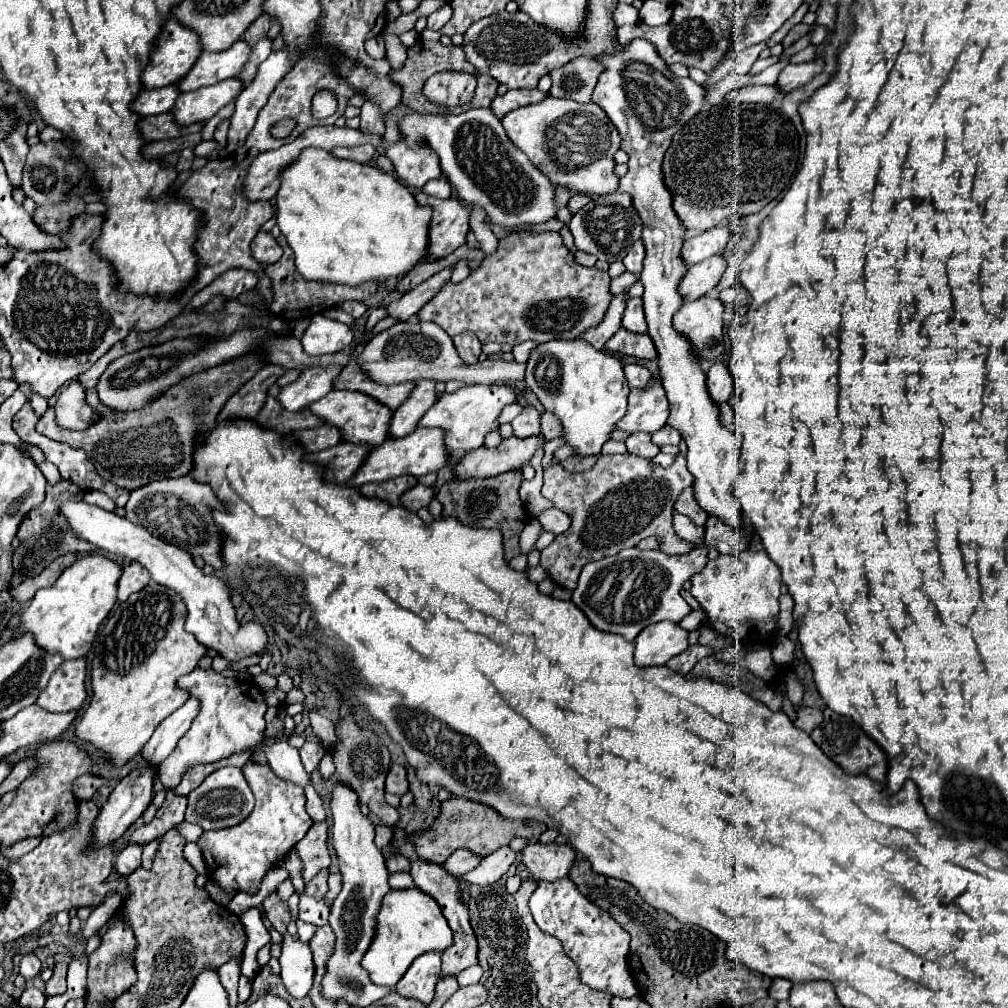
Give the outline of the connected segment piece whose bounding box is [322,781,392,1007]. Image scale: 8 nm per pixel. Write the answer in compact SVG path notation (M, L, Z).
M334 781L330 809L334 819L332 845L336 849L338 865L342 873L342 891L334 899L330 909L330 927L336 933L336 951L328 961L328 973L324 975L324 981L322 981L322 987L324 987L322 993L326 993L326 997L334 1001L346 999L348 1005L364 1007L386 997L392 991L390 987L374 985L368 979L368 973L360 967L360 959L374 937L376 913L380 909L382 897L390 891L390 885L388 885L390 873L386 869L382 853L374 845L374 825L366 815L362 815L356 791L342 781Z

